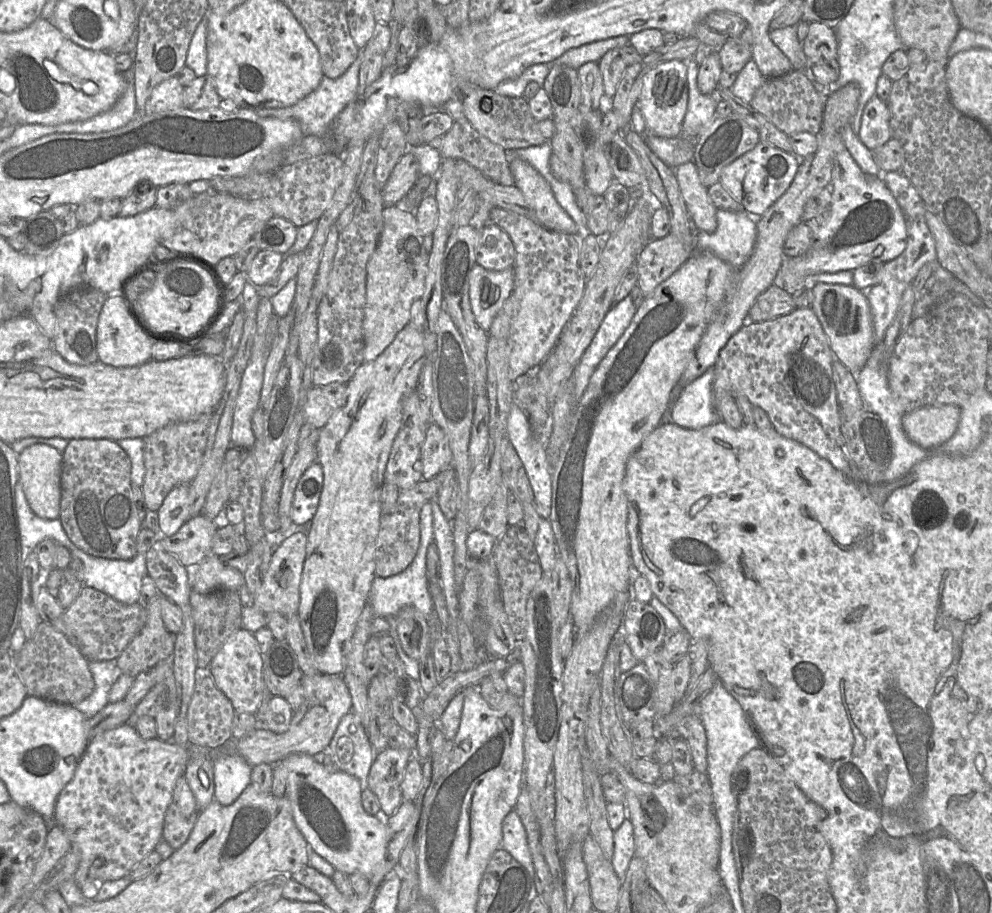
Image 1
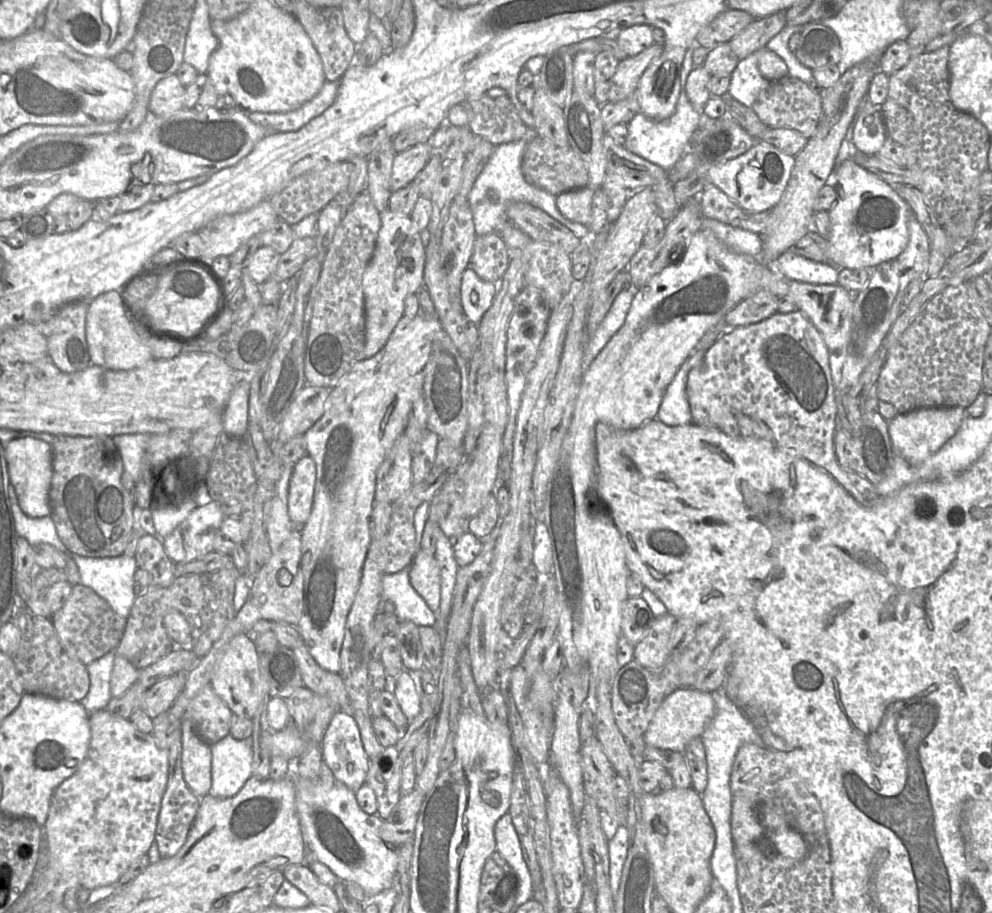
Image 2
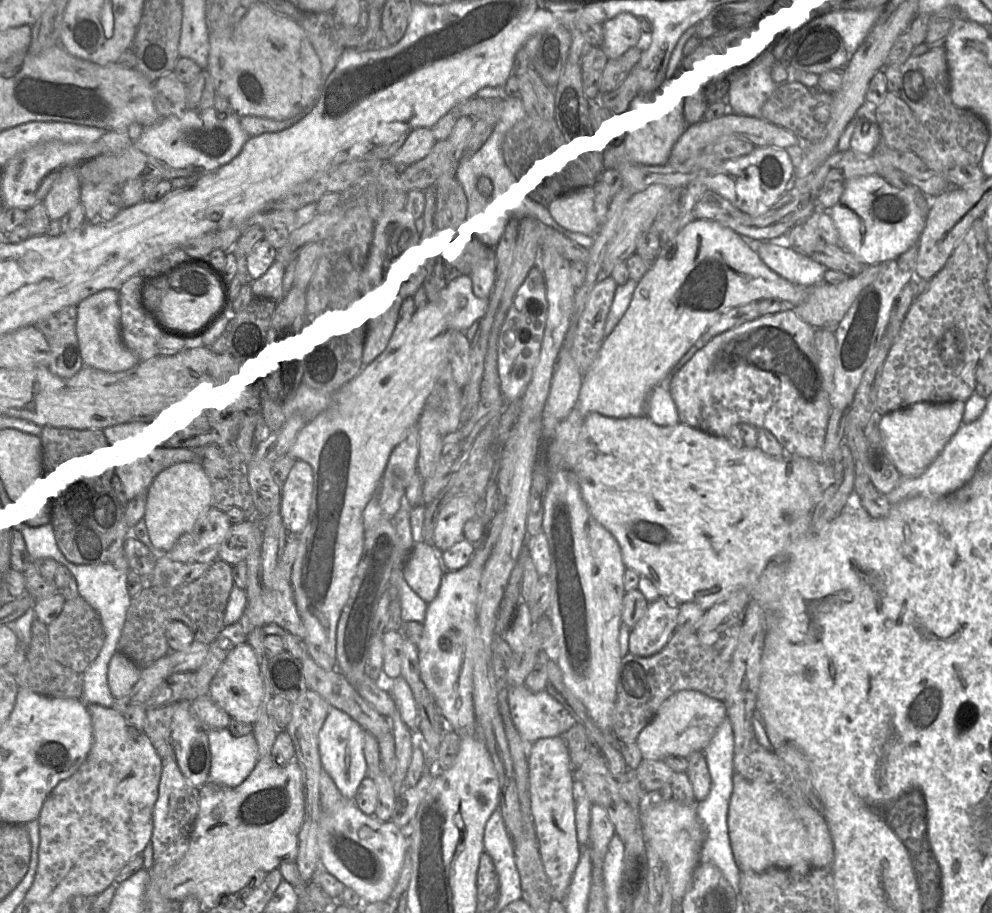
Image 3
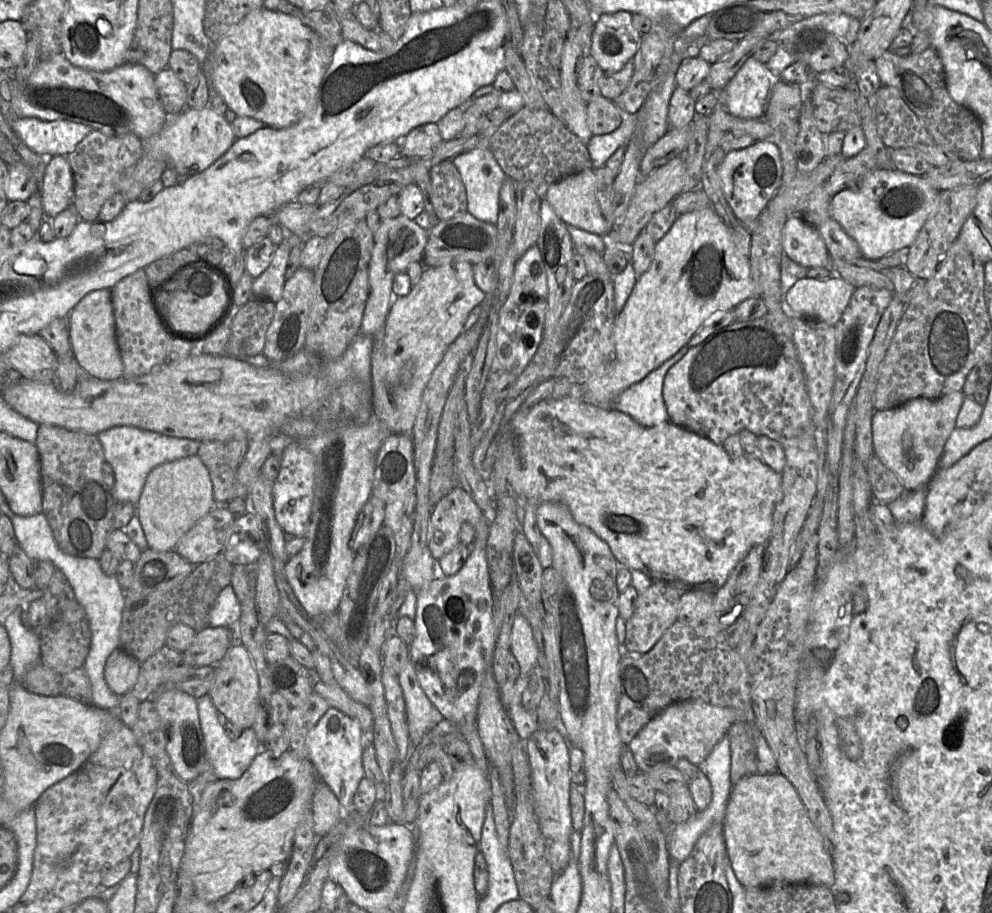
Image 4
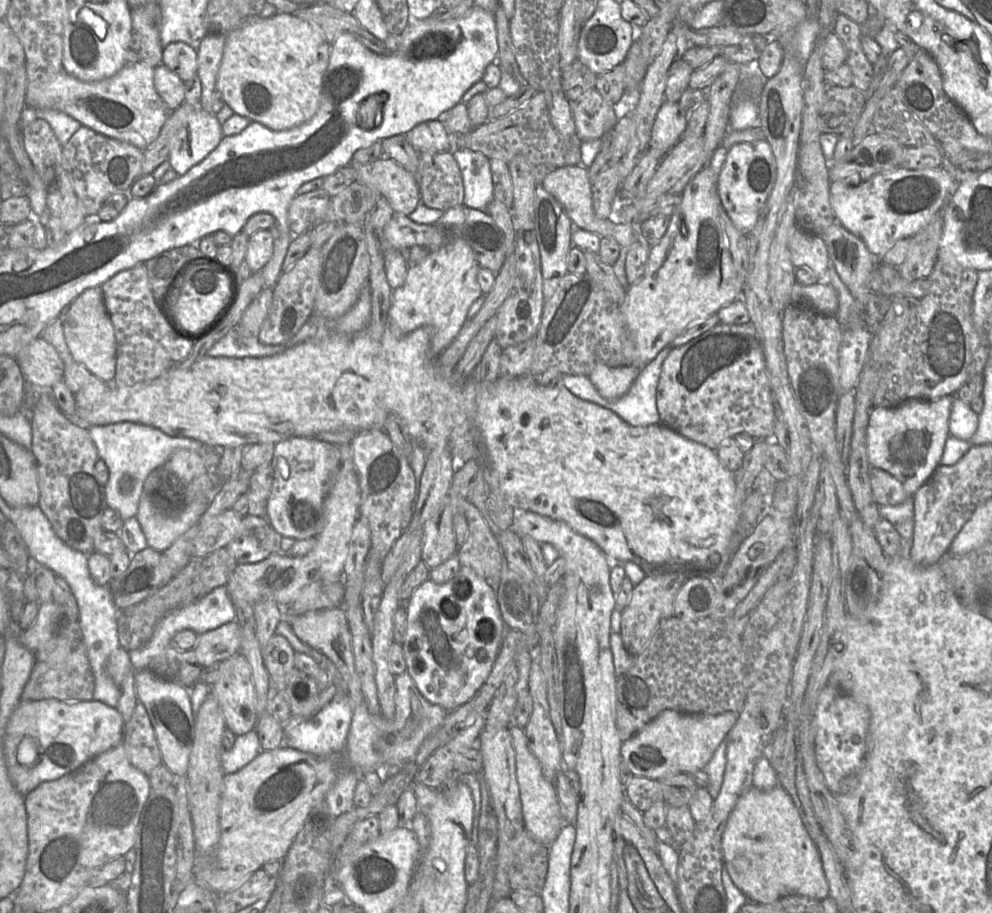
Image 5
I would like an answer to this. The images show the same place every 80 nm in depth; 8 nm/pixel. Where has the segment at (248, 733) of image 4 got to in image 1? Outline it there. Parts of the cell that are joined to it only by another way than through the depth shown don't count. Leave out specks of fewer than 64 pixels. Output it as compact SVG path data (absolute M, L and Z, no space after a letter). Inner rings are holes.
M221 752L213 755L214 796L222 805L232 804L251 783L252 766L240 755Z

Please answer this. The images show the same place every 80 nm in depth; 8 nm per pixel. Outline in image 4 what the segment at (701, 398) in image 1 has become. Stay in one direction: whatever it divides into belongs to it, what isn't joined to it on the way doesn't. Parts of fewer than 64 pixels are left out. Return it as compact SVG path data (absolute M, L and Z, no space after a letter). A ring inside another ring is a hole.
M694 345L689 348L688 346L682 347L640 382L623 391L609 408L629 415L645 427L670 422L663 399L664 378L669 368L677 363L692 347Z

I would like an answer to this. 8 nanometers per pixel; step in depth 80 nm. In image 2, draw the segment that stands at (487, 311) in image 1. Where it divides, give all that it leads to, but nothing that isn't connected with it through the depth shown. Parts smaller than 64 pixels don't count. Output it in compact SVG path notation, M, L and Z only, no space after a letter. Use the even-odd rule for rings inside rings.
M470 266L464 270L461 279L461 304L471 322L474 324L481 322L497 291L497 282L482 280Z

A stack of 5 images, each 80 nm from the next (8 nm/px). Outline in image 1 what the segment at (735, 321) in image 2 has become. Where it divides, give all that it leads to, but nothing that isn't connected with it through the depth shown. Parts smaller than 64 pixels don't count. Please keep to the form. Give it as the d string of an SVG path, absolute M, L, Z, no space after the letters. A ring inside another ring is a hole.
M775 285L761 293L748 313L748 322L760 323L787 315L796 309L792 296Z

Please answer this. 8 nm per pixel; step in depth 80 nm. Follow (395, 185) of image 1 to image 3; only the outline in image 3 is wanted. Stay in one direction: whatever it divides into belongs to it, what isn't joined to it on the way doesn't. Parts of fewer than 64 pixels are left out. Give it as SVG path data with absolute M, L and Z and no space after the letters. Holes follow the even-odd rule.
M417 128L408 135L405 143L390 160L397 170L403 171L406 167L425 158L436 143L431 128Z

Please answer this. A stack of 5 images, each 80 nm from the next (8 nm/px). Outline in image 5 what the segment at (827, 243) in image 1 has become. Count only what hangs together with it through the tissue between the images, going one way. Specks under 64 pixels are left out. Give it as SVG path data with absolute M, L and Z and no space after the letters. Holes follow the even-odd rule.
M944 166L919 170L898 167L878 173L864 182L852 182L855 184L851 186L845 182L849 181L830 182L830 204L834 216L838 223L865 243L875 258L882 257L898 240L918 234L944 208L956 184Z

